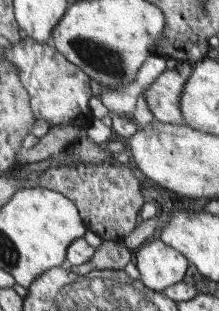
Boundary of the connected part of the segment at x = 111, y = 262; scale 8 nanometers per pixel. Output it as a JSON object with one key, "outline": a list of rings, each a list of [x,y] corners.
{"outline":[[[103,241],[95,249],[90,261],[82,265],[70,266],[70,270],[79,276],[96,269],[123,270],[126,264],[133,259],[134,252],[129,250],[122,241]]]}

